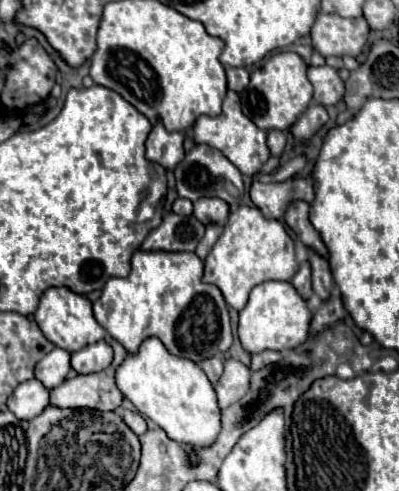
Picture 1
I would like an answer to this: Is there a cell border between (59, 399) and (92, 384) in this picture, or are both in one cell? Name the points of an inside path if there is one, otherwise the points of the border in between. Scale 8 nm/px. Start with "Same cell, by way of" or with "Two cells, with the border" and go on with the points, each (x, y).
Same cell, by way of (76, 394)

